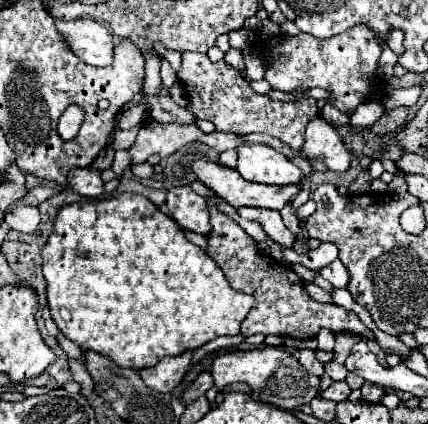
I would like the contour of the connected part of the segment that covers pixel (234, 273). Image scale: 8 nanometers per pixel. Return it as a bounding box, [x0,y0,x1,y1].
[207,202,373,340]

